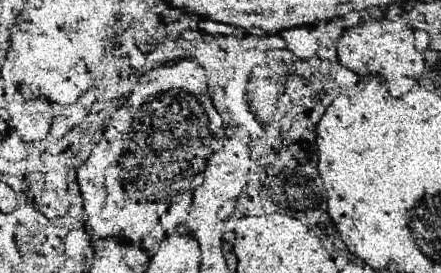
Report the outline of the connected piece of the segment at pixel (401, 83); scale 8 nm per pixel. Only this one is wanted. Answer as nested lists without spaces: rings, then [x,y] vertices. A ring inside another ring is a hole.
[[[366,19],[346,29],[340,37],[338,61],[358,75],[382,73],[388,81],[390,95],[394,97],[406,95],[424,69],[424,57],[416,51],[412,33],[390,19]]]

